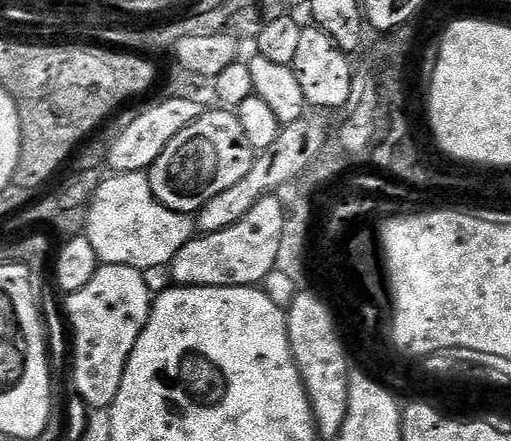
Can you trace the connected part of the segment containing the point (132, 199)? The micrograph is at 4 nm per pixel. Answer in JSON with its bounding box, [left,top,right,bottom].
[84,172,196,270]

